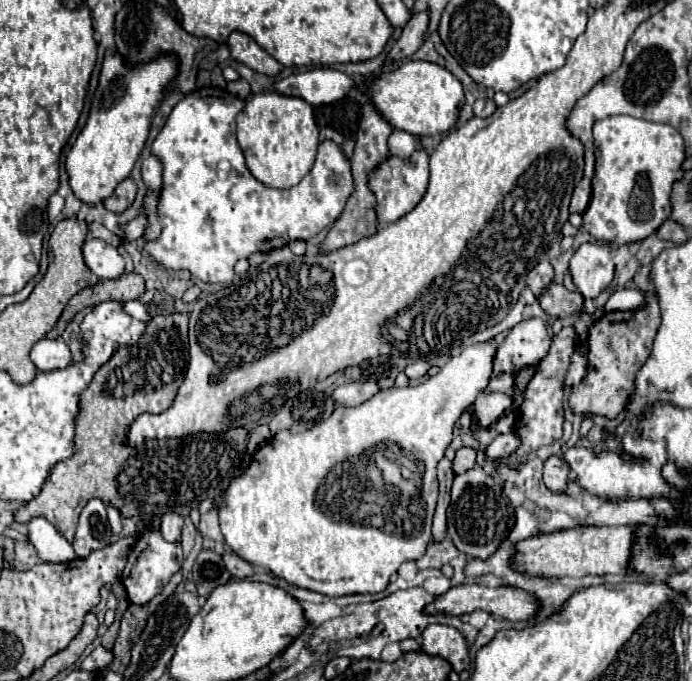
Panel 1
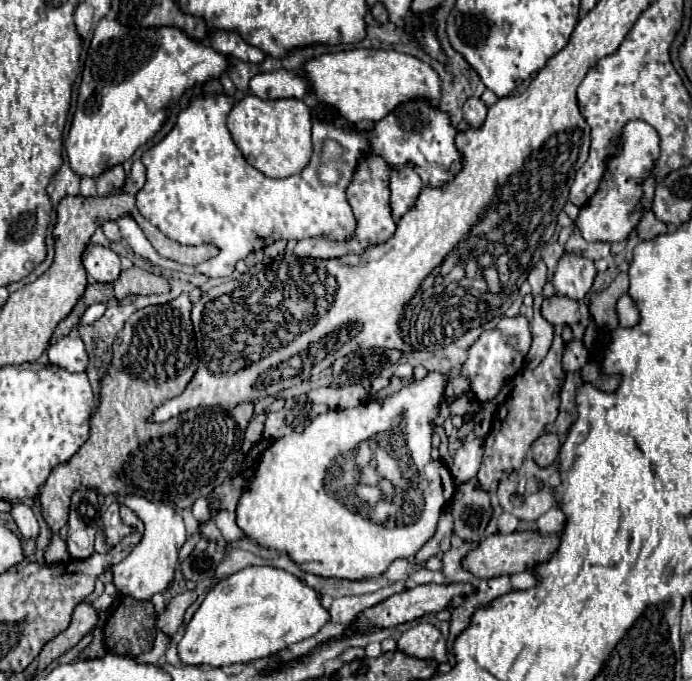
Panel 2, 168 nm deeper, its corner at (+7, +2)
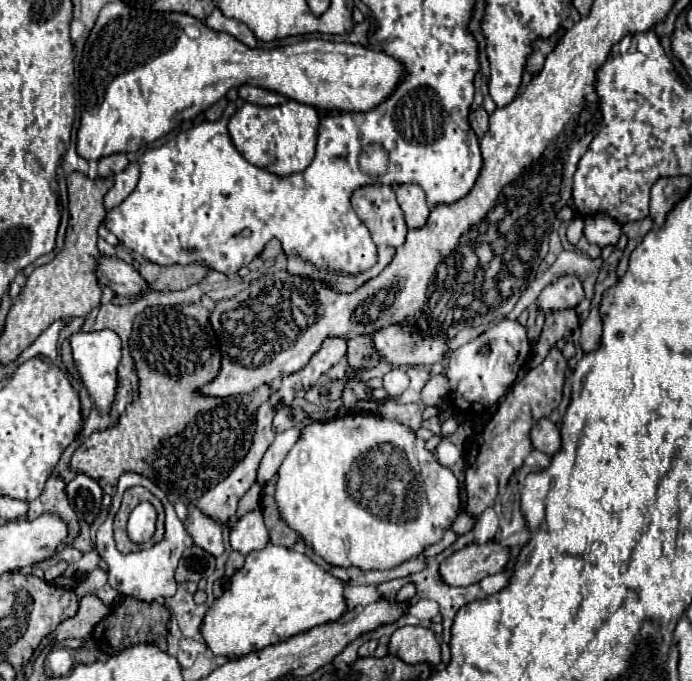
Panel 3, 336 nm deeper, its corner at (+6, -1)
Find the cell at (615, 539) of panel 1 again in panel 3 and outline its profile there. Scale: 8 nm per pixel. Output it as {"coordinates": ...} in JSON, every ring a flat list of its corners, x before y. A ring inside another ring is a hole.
{"coordinates":[[489,540,485,544,469,544,443,560,439,572,449,586,469,586,485,576,503,572,509,562,509,548]]}

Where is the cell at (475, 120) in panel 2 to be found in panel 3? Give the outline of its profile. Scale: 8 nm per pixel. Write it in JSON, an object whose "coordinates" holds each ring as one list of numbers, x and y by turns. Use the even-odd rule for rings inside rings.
{"coordinates":[[477,108,477,110,473,110,473,112,469,114,469,124,471,124,471,128,475,130,475,134,477,134,479,138,489,130,487,120,489,120,489,116,487,116,487,112,485,112,483,108]]}

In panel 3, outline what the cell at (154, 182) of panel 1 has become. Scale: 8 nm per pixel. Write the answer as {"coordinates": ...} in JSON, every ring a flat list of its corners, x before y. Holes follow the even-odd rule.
{"coordinates":[[133,162,133,164,127,166,125,172,121,172,121,174,115,176,115,184,107,192,107,196,105,196,105,208,111,210,117,204,121,204,135,190,137,182,139,182,139,164]]}

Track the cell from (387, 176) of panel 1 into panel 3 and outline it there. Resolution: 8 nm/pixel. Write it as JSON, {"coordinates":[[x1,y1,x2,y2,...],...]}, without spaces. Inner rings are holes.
{"coordinates":[[401,184,397,190,397,202,405,214,409,228,421,228,429,216,429,206,425,202,425,192,417,184]]}

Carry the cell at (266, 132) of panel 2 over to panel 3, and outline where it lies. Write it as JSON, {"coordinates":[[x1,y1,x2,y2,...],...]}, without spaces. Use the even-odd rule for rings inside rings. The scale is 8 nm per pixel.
{"coordinates":[[287,100,281,106,245,104,231,116,229,134,235,148,251,164,277,176,289,176,303,172,311,164,315,156,317,124,319,124,317,110,309,104,301,104,295,100]]}

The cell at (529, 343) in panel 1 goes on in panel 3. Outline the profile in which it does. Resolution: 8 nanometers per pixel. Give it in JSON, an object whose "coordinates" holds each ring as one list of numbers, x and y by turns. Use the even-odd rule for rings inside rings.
{"coordinates":[[501,320,497,326,493,326,487,332,473,338,469,344,457,348,449,358,449,364,445,370,445,376,449,378,449,384,451,384,451,396,455,404,463,410,481,412,497,404,499,398,505,396,511,384,515,382,519,370,523,368,531,352,531,342,527,338,525,328,519,322]]}

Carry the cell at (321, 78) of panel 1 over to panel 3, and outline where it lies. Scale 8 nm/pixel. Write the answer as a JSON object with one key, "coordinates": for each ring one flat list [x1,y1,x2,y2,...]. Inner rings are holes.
{"coordinates":[[241,86,239,88,239,96,245,100,245,102,251,102,251,104,257,104,257,106,279,106,279,104,285,104,287,98,277,94,277,92,271,92,271,90,263,90,259,86]]}

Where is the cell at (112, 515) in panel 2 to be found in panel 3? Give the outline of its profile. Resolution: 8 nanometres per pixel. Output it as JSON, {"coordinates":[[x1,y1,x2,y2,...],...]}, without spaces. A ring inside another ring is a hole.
{"coordinates":[[123,474,118,481,117,491,112,499,112,504,109,509,109,515,105,520,105,524,101,524,101,528,97,530,97,552,99,556,107,562,108,566,108,583,111,584,111,588,115,588,119,594,123,596,133,596,137,600,145,600,145,602,153,602,157,598,169,598,175,594,175,588,177,588,177,582,175,582,175,568,177,568,177,562,183,554,185,548,193,546,193,540,187,532,187,528,183,526,183,522,177,518,175,514,175,508,171,506,171,502,165,498,165,492,161,488,157,488,155,484,149,478,145,476,131,476,131,474],[131,486,145,486,149,488,153,494,159,496,159,500,163,502,165,506,165,538,161,542,157,542,155,546,151,546,149,550,141,550,141,552,135,552,135,554,121,554,117,550,114,541,114,529,113,519,114,515,119,510,120,501,123,497,123,492]]}

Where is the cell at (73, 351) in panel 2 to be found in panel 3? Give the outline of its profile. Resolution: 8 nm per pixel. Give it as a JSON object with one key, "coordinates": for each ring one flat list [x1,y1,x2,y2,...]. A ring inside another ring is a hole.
{"coordinates":[[111,330,75,334,75,336,71,336,71,350,73,350,73,360,77,364,79,376,81,376,83,384,87,386,97,410,101,414,107,414,111,404,113,404,115,386,117,386,117,364,119,364,119,358,121,358,121,340,119,340,119,336]]}

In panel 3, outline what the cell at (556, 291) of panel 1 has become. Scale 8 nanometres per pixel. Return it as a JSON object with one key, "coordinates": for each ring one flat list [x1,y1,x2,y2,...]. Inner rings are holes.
{"coordinates":[[573,308,547,312,541,338,537,344,533,344,533,350,531,350,531,366,539,366,545,360,545,356,549,354,549,348,557,340,561,340,569,332,573,332,575,328,579,328,579,316]]}

